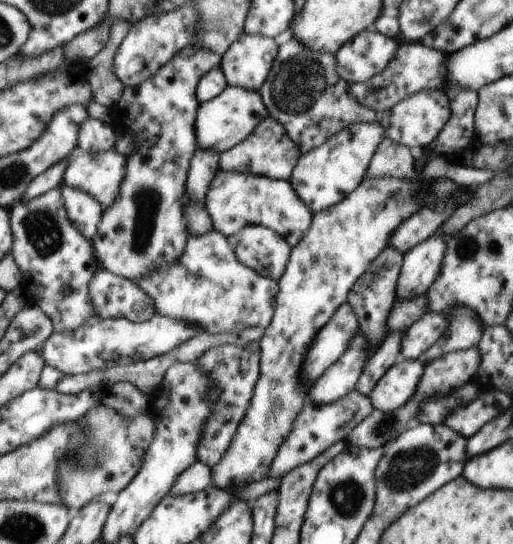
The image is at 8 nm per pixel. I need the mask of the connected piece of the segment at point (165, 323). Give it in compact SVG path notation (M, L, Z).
M159 313L144 322L131 323L125 318L99 318L84 326L66 332L54 332L41 348L46 363L64 374L87 373L166 354L200 331L199 327L181 319L170 318Z

